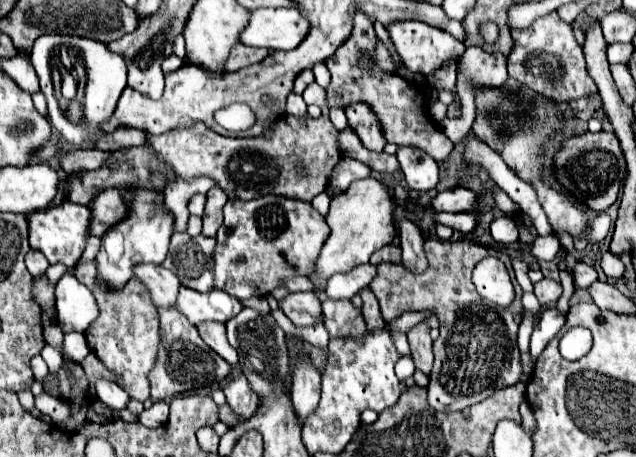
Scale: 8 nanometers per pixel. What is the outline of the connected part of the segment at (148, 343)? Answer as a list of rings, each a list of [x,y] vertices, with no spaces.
[[[78,261],[74,267],[74,275],[80,283],[84,283],[92,295],[96,297],[96,303],[100,307],[100,315],[90,323],[86,329],[88,347],[98,359],[110,367],[116,375],[120,375],[120,385],[128,391],[132,399],[146,401],[150,397],[146,375],[154,367],[156,351],[160,343],[160,327],[158,327],[158,315],[156,307],[148,299],[148,291],[144,291],[144,285],[136,279],[130,279],[122,289],[110,291],[104,283],[98,279],[98,265],[96,261]]]

